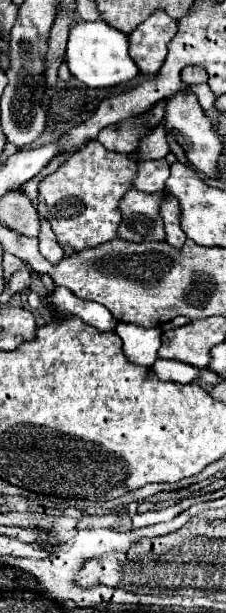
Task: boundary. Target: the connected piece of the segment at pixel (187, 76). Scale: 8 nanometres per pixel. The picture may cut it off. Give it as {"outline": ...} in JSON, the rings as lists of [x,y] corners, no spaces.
{"outline":[[[186,66],[182,70],[182,80],[188,86],[196,86],[196,84],[208,82],[208,74],[206,74],[206,70],[202,66]]]}

